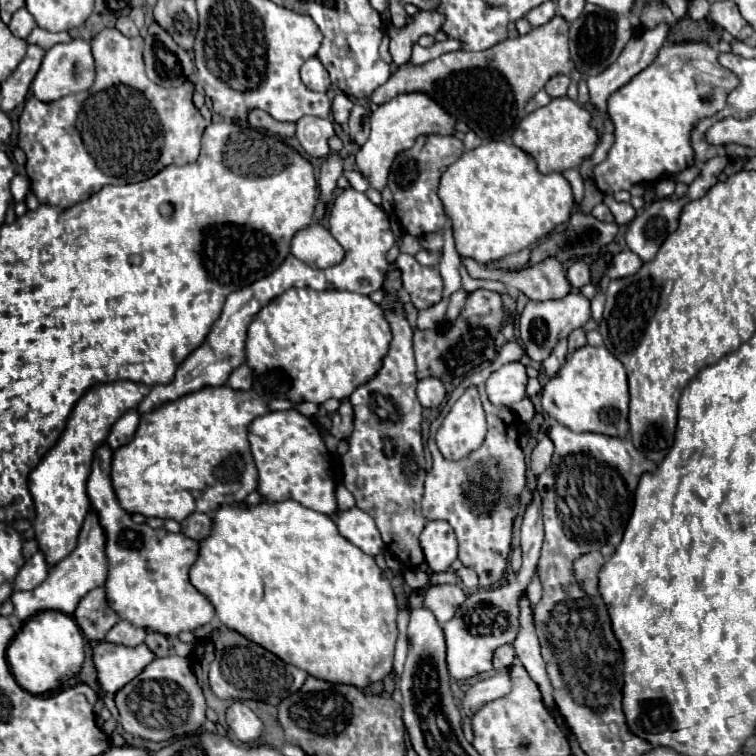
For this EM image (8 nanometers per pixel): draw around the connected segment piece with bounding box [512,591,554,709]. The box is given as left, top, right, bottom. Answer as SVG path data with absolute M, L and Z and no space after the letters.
M526 591L518 599L518 609L520 609L520 631L512 645L514 645L514 651L516 651L516 657L520 659L520 663L526 667L530 677L538 683L542 697L544 697L544 705L550 709L550 707L554 707L552 687L550 687L550 679L546 675L544 659L540 655L538 637L534 631L534 615L532 615L530 599L528 599Z

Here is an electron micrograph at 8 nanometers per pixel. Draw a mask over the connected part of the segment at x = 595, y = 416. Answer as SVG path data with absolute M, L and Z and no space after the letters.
M584 345L570 353L560 371L542 387L542 407L572 431L594 431L614 437L628 435L628 383L624 365L606 349Z

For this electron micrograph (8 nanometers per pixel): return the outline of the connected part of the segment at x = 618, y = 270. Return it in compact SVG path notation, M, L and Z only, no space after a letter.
M626 249L626 251L620 251L618 255L614 255L612 265L608 267L608 275L610 275L610 279L634 275L634 271L638 271L640 265L642 265L642 259L636 253L632 253L630 249Z

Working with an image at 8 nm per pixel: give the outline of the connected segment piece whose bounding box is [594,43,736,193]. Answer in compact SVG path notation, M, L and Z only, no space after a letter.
M668 43L658 51L652 65L632 77L608 99L608 115L614 125L614 145L608 157L594 167L594 183L602 193L630 189L640 181L656 181L662 175L678 173L694 163L690 147L690 129L698 119L712 117L726 105L728 93L736 87L734 75L718 63L718 53L706 43Z

